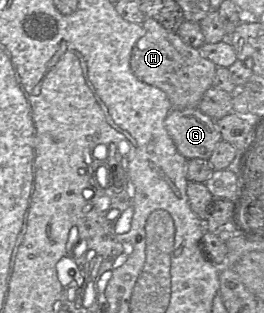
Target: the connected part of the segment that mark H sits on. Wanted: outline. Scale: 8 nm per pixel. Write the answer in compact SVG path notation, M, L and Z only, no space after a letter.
M145 18L142 25L145 34L136 42L131 53L132 73L140 81L161 89L171 102L172 109L197 108L204 93L213 85L217 66L156 20Z

